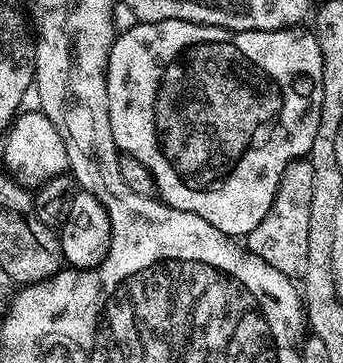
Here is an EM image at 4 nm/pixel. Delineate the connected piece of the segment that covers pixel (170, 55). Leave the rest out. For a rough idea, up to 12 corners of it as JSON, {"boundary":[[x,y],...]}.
{"boundary":[[138,21],[115,145],[244,237],[323,105],[312,30]]}

